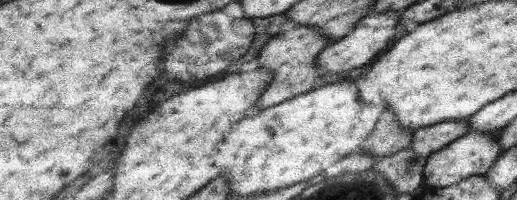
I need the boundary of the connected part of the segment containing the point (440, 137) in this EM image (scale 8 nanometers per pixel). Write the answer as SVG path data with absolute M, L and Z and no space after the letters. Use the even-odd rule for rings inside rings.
M469 118L451 119L437 125L421 127L413 132L410 149L417 155L428 158L430 154L441 151L449 143L463 137L469 131Z

